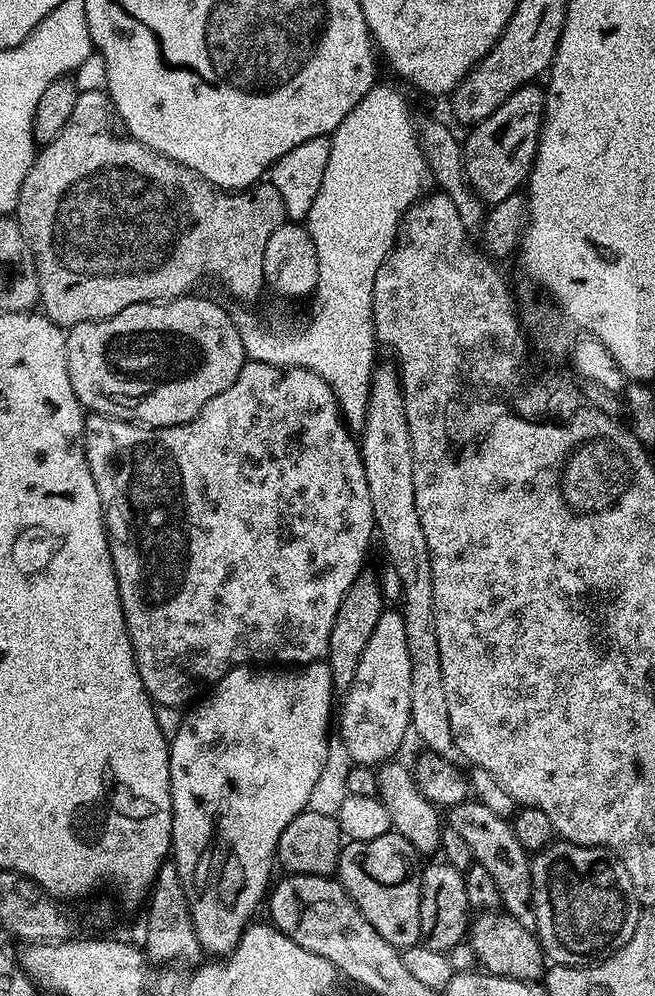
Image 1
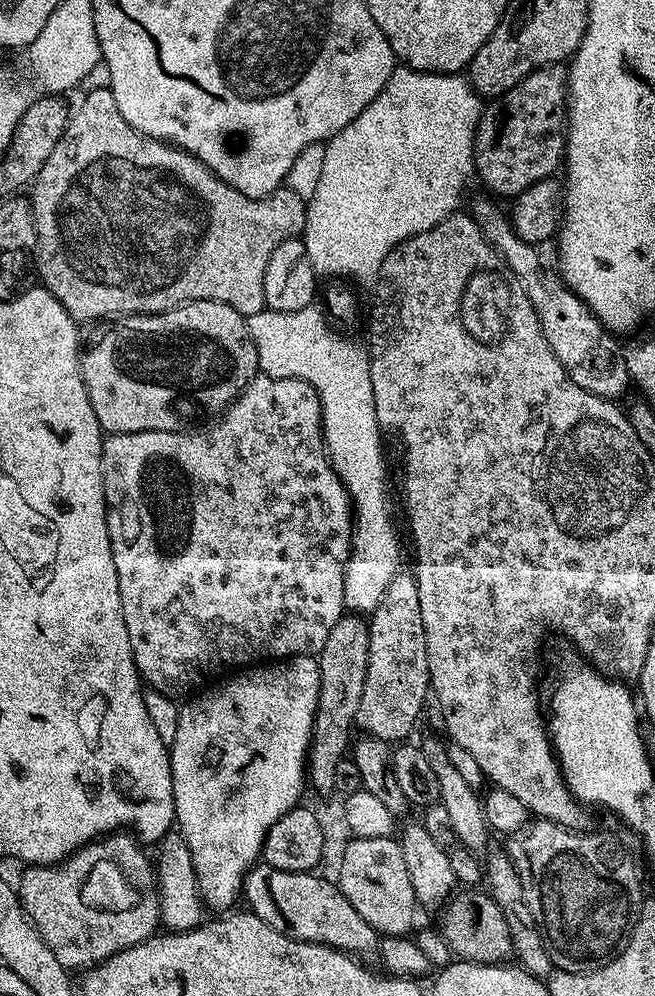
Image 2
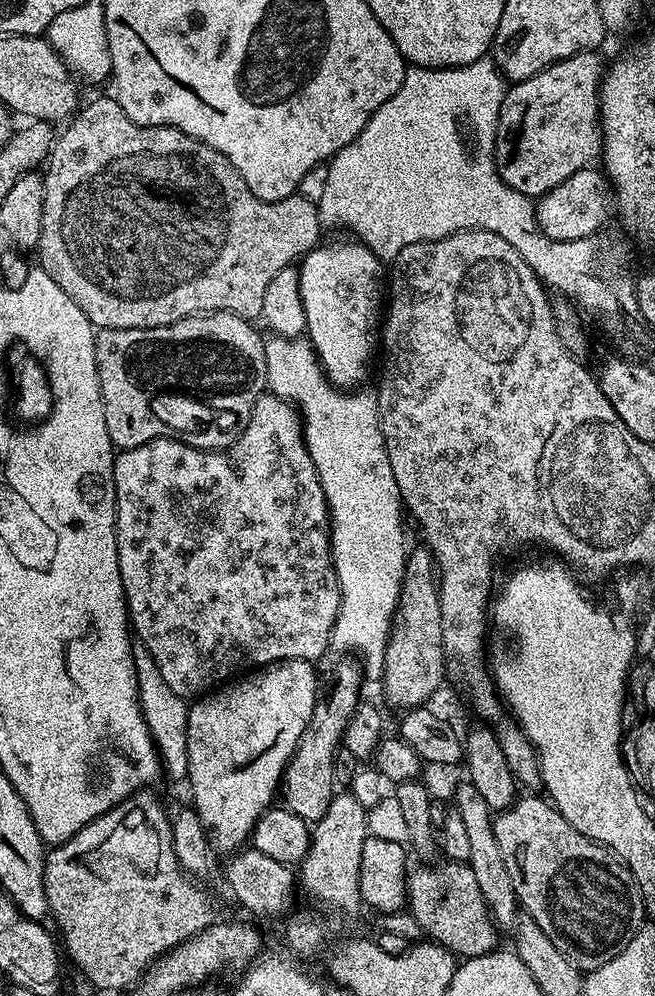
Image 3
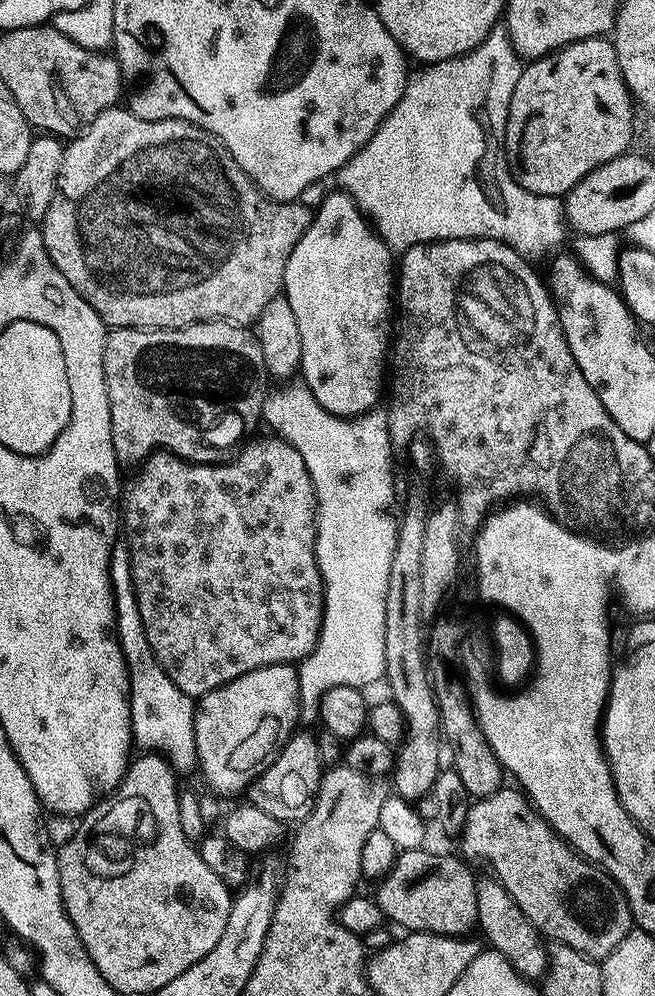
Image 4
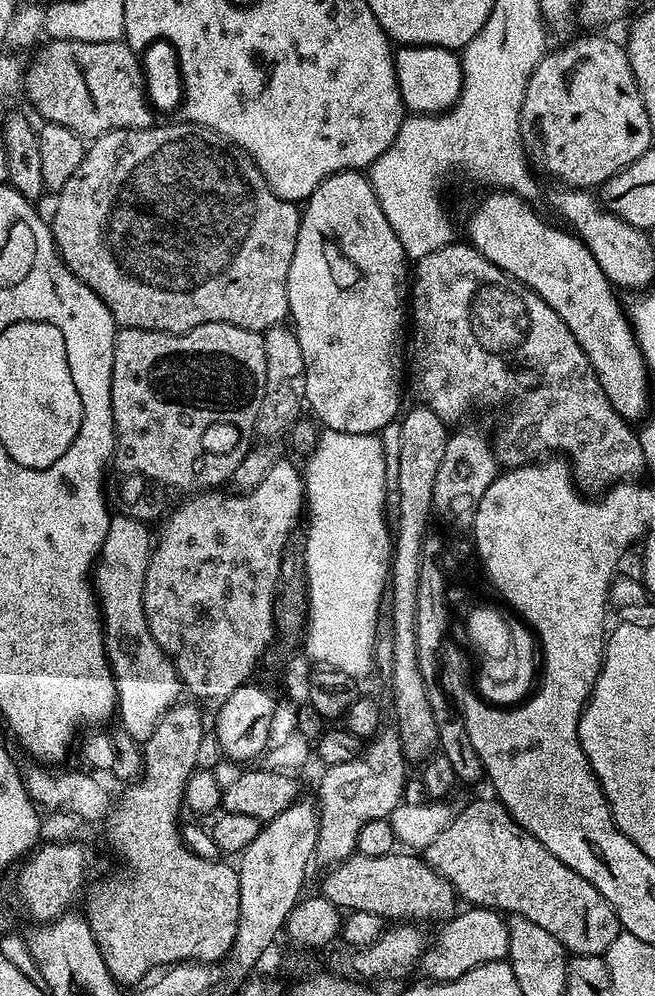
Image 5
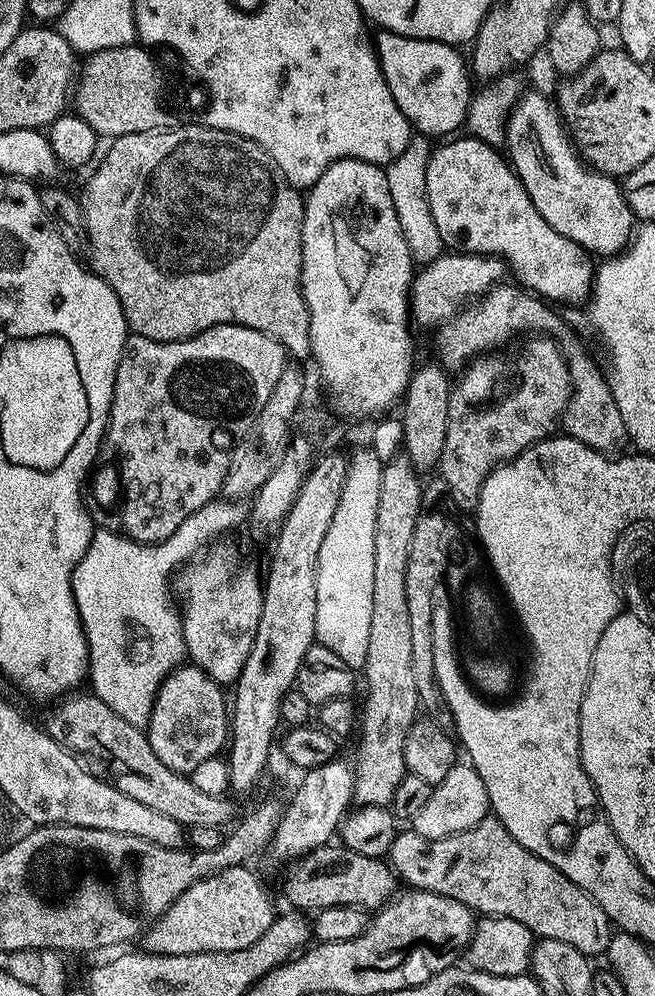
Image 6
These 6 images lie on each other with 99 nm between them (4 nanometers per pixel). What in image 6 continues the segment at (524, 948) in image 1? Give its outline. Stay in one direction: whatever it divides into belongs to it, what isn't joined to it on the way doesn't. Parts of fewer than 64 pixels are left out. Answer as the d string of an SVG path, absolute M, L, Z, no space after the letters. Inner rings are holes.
M329 842L323 848L315 848L287 865L288 877L284 880L284 896L291 907L296 910L319 910L330 906L358 906L365 910L379 910L397 895L398 877L383 859L354 854L354 850L341 846L336 842Z

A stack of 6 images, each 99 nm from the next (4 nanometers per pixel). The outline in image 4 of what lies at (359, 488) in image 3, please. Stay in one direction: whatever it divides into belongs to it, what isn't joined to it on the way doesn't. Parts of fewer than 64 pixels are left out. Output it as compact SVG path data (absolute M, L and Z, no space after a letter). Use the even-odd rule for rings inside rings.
M288 382L283 386L277 387L280 388L277 392L269 391L267 395L264 397L264 410L262 413L263 423L266 425L269 424L270 427L273 428L275 435L279 437L279 439L284 440L288 444L294 446L294 450L298 450L298 454L302 454L302 462L306 462L306 470L310 474L310 478L314 482L314 490L316 491L316 561L318 562L318 566L320 567L320 577L322 578L322 582L324 583L324 621L320 624L320 637L318 638L318 642L314 646L314 650L310 653L310 655L304 657L303 660L299 661L298 671L296 673L296 677L298 678L298 694L300 695L300 720L303 723L308 724L316 724L318 717L320 715L320 699L322 698L322 694L326 694L326 690L330 690L334 686L354 686L355 688L361 690L368 690L368 687L371 684L381 683L384 680L384 671L386 670L386 590L388 589L388 583L390 582L390 561L394 558L394 546L396 545L396 530L398 527L398 516L397 513L392 513L392 503L396 500L396 480L392 477L392 451L394 451L394 445L392 439L388 434L388 417L385 415L383 411L373 410L371 412L364 413L363 416L359 418L345 418L342 416L335 416L334 414L330 414L326 409L319 404L319 402L314 398L314 394L310 389L308 389L308 385L304 382L298 382L298 384L292 384L296 382Z

